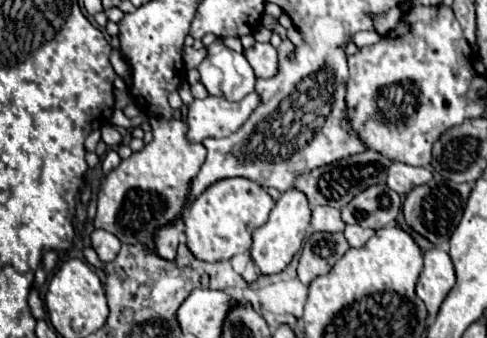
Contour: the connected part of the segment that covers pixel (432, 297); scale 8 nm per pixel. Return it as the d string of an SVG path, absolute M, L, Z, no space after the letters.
M430 249L424 253L424 269L418 281L418 297L424 301L428 309L428 317L434 319L440 303L454 287L454 267L450 255L442 249Z

